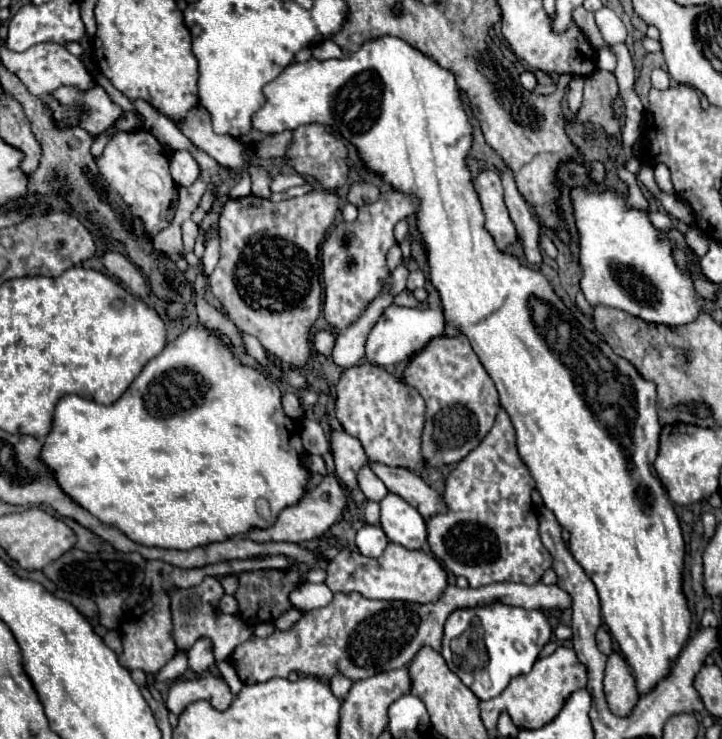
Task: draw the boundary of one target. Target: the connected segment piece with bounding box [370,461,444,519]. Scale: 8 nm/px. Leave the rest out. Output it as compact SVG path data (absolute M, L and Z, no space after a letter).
M372 461L370 469L388 487L390 493L402 497L406 503L416 507L424 519L428 519L438 511L444 511L442 497L434 493L414 471L382 465L378 461Z

